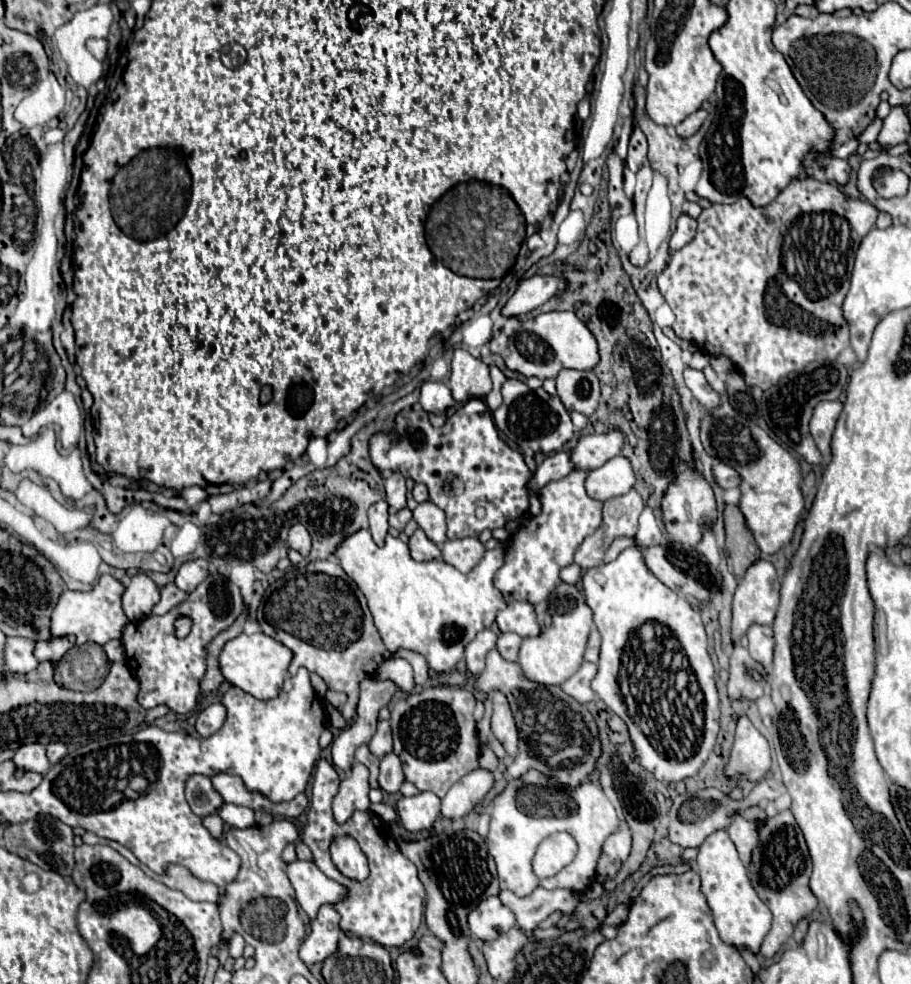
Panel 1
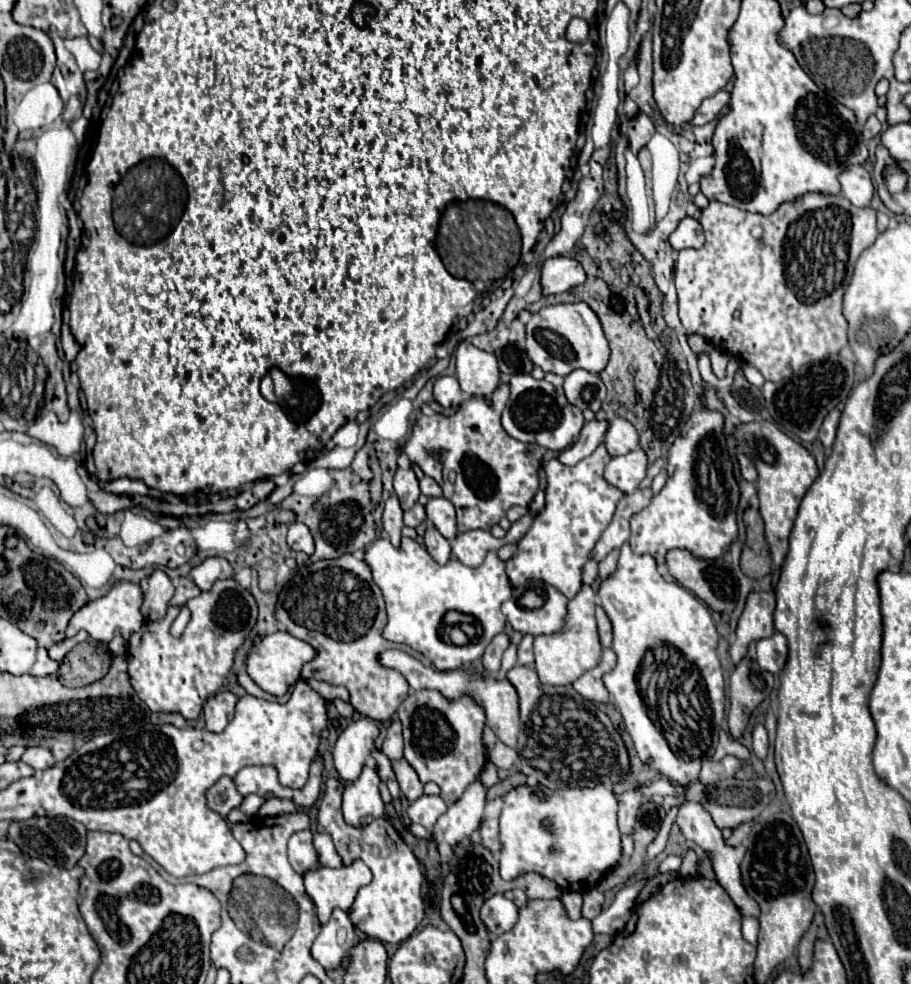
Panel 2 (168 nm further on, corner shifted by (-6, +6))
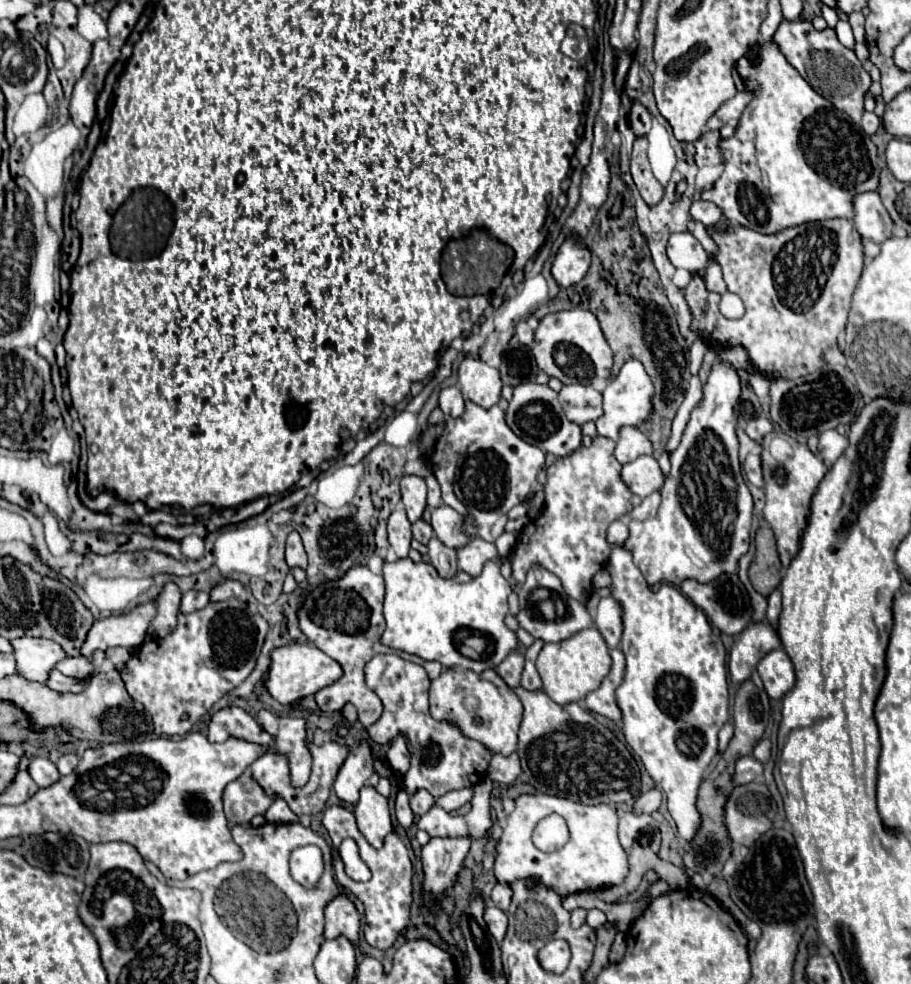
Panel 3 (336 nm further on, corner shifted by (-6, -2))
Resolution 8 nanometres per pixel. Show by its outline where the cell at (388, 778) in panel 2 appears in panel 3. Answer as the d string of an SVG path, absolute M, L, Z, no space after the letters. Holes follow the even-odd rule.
M405 791L397 793L397 801L395 801L395 815L397 815L397 823L407 831L413 825L413 811L409 807L409 797Z

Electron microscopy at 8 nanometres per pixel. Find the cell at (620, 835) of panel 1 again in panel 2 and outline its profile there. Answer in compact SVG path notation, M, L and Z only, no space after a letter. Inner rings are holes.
M627 791L619 797L619 831L621 835L631 835L635 817L641 805L641 793L639 791Z

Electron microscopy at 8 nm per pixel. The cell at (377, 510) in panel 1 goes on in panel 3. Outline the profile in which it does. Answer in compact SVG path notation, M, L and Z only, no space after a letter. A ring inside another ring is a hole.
M399 505L391 513L391 517L387 521L387 533L389 533L389 543L395 549L397 557L399 559L405 559L409 555L413 535L411 535L411 523L407 519L407 513L405 513L403 505Z

